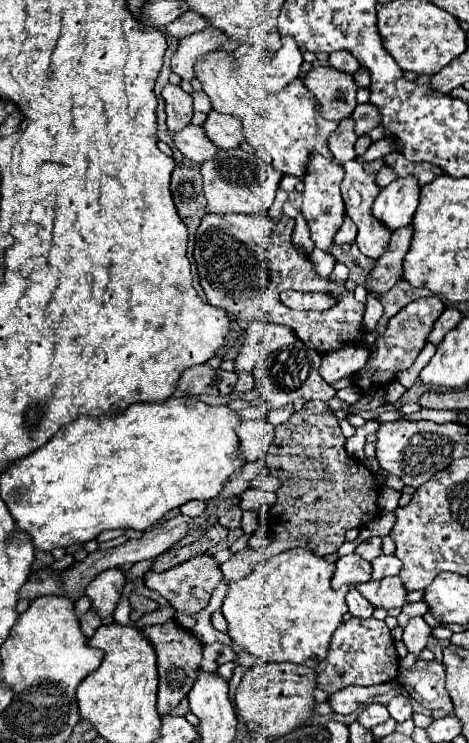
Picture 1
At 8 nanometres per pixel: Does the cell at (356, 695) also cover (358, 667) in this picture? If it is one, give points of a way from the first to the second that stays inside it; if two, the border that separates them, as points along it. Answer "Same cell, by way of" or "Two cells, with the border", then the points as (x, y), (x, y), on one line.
Two cells, with the border (329, 695), (338, 693), (340, 690), (343, 690), (346, 686), (373, 686), (395, 681)

